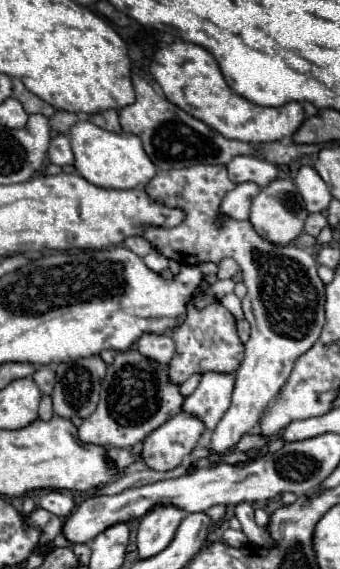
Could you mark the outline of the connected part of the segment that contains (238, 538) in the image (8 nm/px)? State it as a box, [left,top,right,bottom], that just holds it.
[224,529,248,547]

